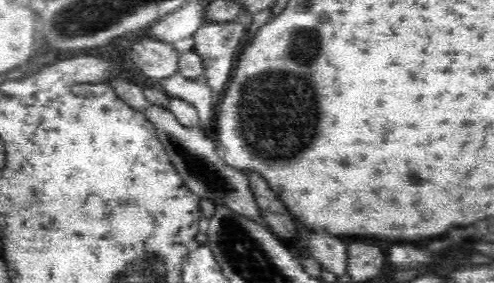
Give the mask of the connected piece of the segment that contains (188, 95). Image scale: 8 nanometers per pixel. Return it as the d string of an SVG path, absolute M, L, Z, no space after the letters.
M179 72L172 77L158 80L158 89L165 91L169 96L181 98L196 107L199 114L199 126L211 131L214 122L214 108L216 94L205 82L204 77L200 80L184 78Z

